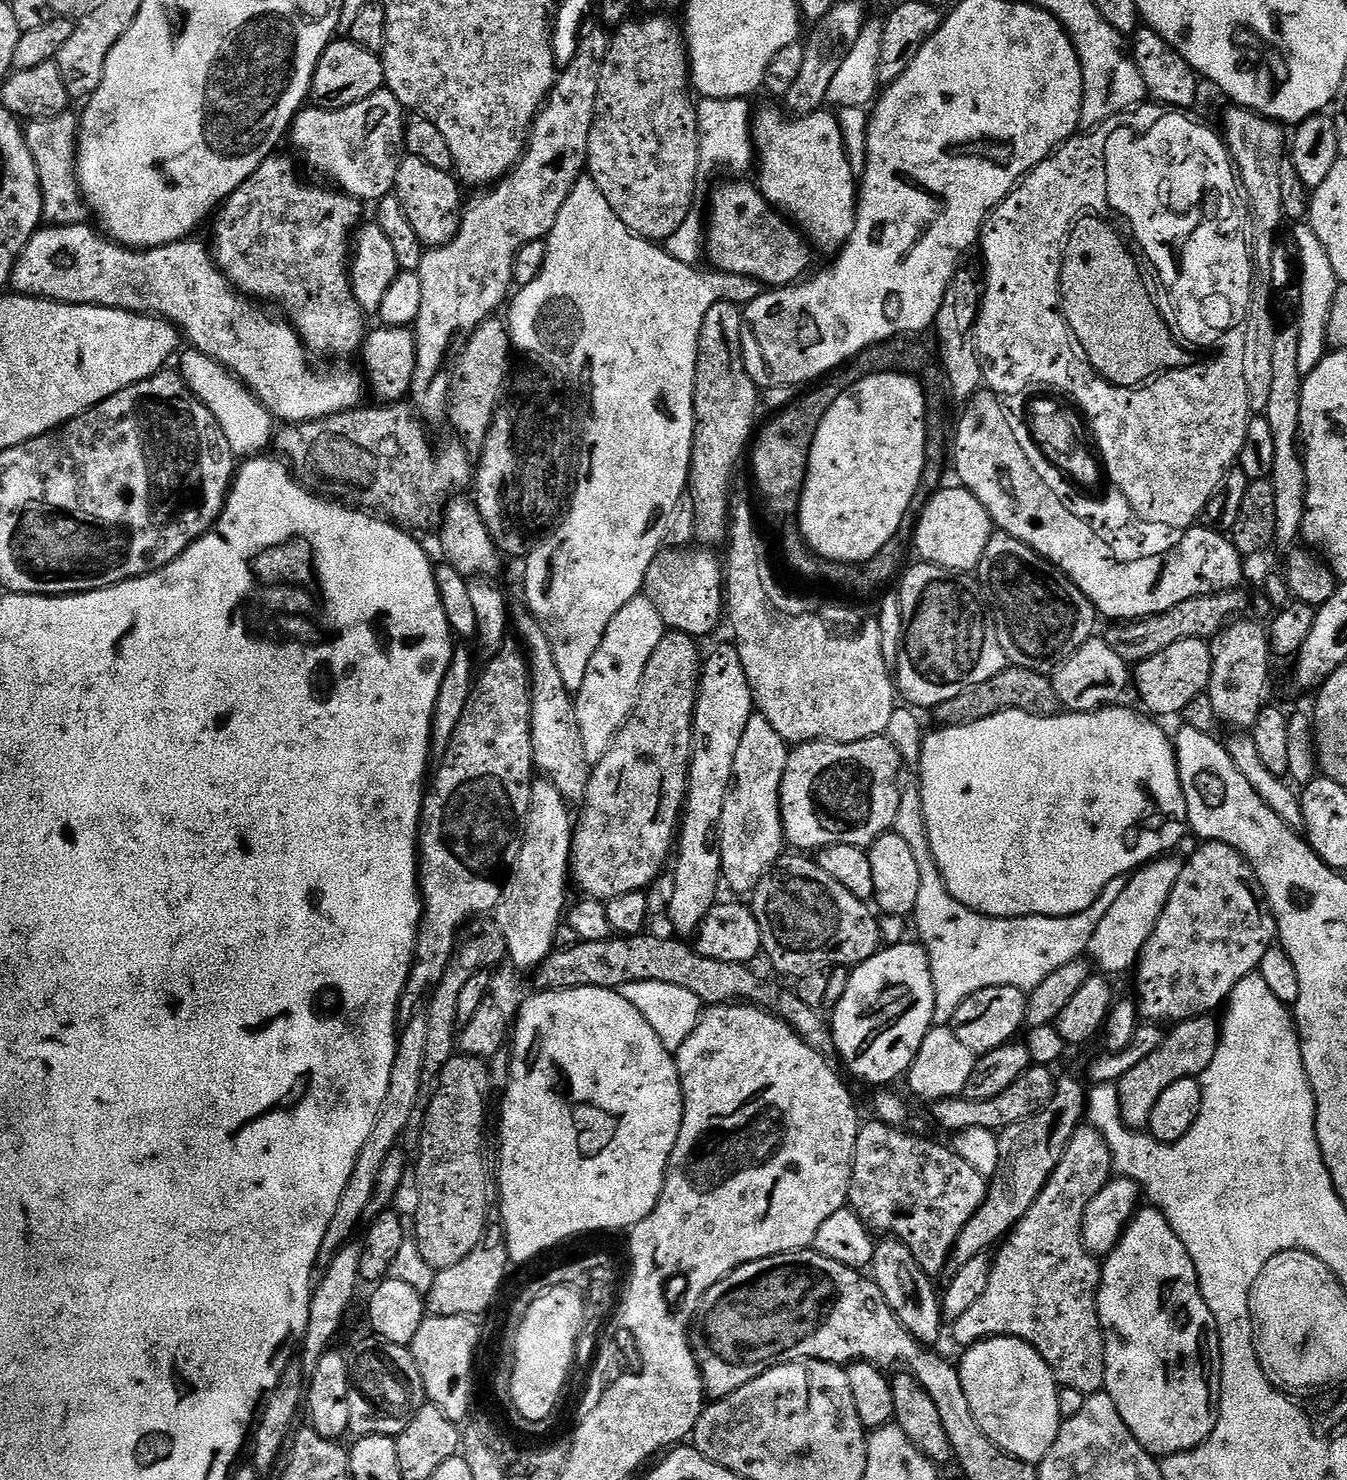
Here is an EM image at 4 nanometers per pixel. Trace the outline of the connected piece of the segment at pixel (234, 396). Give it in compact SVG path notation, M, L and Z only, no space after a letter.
M188 350L184 357L179 357L178 371L188 384L193 396L200 400L218 422L230 450L236 458L255 458L265 451L264 447L274 440L274 417L264 409L262 401L245 388L229 369L219 364L214 358L195 350Z

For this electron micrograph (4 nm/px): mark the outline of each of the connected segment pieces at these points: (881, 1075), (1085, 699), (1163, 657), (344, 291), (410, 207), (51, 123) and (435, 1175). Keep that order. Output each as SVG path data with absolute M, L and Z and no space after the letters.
M919 943L896 944L893 948L881 947L869 960L851 969L846 994L830 1012L830 1027L835 1051L840 1051L844 1064L860 1080L876 1086L888 1086L891 1080L905 1075L915 1061L923 1039L934 1028L934 982L928 953Z
M1093 638L1087 640L1061 668L1056 669L1051 682L1057 701L1063 707L1065 704L1068 712L1099 712L1102 708L1110 708L1123 701L1120 699L1123 698L1124 691L1127 688L1129 691L1130 688L1130 665L1122 658L1118 658L1118 654L1114 654L1114 650L1103 638Z
M1186 638L1182 642L1174 642L1174 646L1162 650L1158 654L1154 654L1154 658L1146 658L1141 664L1135 665L1134 692L1136 688L1141 702L1149 708L1147 711L1153 717L1179 717L1186 710L1186 706L1190 706L1190 702L1194 702L1194 698L1207 693L1211 673L1211 643L1198 638Z
M280 155L265 158L262 166L258 166L258 170L254 170L254 174L250 174L250 178L224 201L215 217L216 233L210 243L211 255L237 293L260 302L273 300L315 355L316 352L320 356L352 356L355 352L357 355L366 335L366 314L352 293L350 237L362 220L361 201L331 187L315 188L312 184L303 184L295 166Z
M405 155L401 159L394 194L399 198L406 218L410 218L414 234L418 234L418 238L428 248L441 248L452 241L454 234L458 234L462 215L460 191L461 185L452 172L434 170L434 166L422 162L422 158Z
M71 111L48 120L31 121L24 128L26 146L34 154L34 166L38 166L38 182L42 190L43 223L53 228L65 228L71 224L83 224L90 213L84 197L80 195L80 184L76 180L76 133L78 120Z
M453 1055L452 1060L446 1062L446 1066L440 1071L438 1077L440 1089L433 1094L432 1101L426 1104L420 1150L415 1157L415 1160L417 1159L416 1188L420 1191L420 1197L416 1200L416 1233L414 1233L414 1239L422 1258L435 1270L449 1268L456 1265L457 1262L462 1262L462 1258L466 1258L466 1254L470 1254L470 1250L480 1247L486 1240L484 1231L488 1228L488 1164L484 1161L484 1119L488 1116L488 1067L489 1065L485 1061L473 1056Z

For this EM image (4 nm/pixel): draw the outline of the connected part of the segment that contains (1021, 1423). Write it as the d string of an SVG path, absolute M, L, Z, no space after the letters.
M992 1337L971 1345L958 1364L973 1416L984 1435L1002 1452L1028 1464L1043 1460L1062 1423L1060 1384L1044 1359L1024 1340Z

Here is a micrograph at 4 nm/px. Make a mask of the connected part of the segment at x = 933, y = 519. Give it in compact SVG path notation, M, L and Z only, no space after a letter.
M963 486L941 487L932 493L928 505L919 513L916 524L916 548L921 561L947 568L957 574L972 574L979 569L986 542L990 542L994 525L986 506Z

